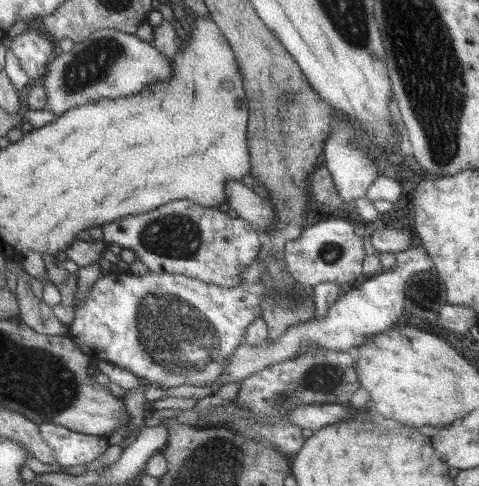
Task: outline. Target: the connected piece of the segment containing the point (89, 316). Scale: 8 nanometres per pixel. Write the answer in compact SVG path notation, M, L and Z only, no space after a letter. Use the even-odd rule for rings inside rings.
M119 266L116 269L110 270L109 273L103 273L87 291L87 297L81 299L79 303L71 302L73 306L73 314L75 314L73 322L68 324L68 336L74 339L77 346L80 347L91 360L111 362L125 370L133 372L139 378L145 378L149 382L157 382L156 386L161 388L170 388L176 386L211 386L217 381L217 377L221 376L221 369L225 365L225 360L235 353L239 345L244 342L244 337L247 336L248 326L257 320L263 312L261 310L261 295L253 294L247 288L237 287L222 287L215 283L201 282L201 279L189 278L182 274L156 273L148 271L142 276L136 275L128 271L127 268Z

